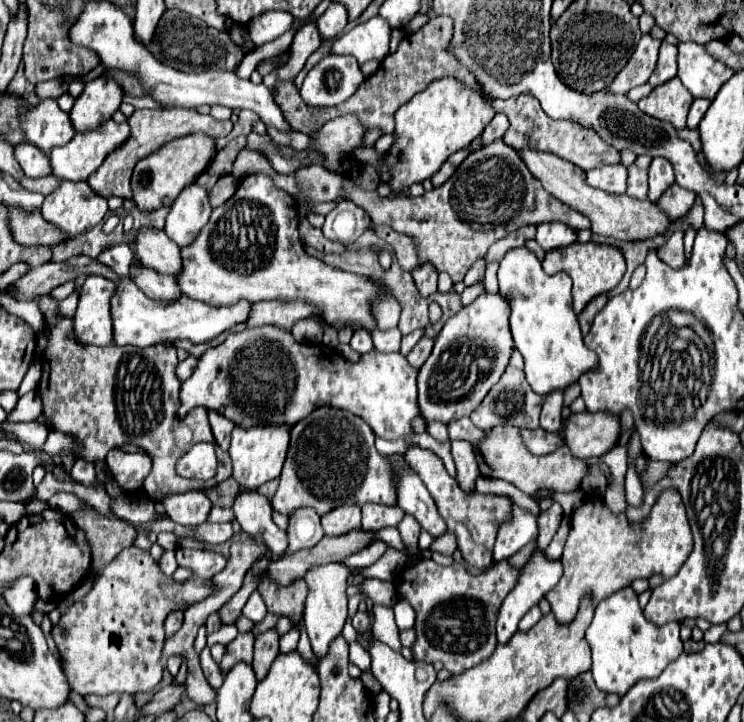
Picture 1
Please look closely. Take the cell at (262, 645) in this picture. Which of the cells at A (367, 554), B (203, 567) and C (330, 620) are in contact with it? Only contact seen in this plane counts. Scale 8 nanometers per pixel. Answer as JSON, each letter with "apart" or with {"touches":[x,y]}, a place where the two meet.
{"A":"apart","B":"apart","C":"apart"}

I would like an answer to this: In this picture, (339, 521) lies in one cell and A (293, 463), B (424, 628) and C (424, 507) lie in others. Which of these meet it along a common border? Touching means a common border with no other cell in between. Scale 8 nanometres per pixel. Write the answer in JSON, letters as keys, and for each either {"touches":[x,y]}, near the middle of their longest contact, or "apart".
{"A":{"touches":[341,506]},"B":"apart","C":"apart"}

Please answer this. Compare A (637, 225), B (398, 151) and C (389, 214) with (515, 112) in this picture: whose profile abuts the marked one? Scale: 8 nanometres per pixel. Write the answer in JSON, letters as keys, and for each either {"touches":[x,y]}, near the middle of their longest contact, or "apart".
{"A":{"touches":[554,154]},"B":{"touches":[492,106]},"C":{"touches":[509,145]}}

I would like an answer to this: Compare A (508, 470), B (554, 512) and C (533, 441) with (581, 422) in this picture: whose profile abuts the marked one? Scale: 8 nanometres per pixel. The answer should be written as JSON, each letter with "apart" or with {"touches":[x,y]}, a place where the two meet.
{"A":{"touches":[572,453]},"B":"apart","C":{"touches":[562,438]}}

